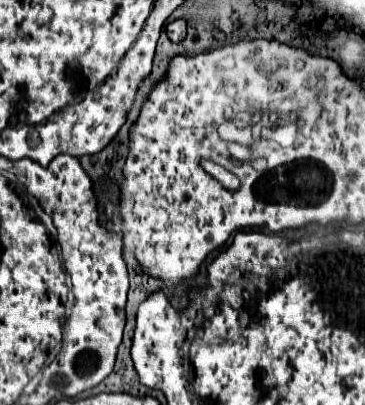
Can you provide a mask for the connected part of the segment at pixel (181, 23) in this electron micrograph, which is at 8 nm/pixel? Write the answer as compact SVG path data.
M176 19L172 23L166 25L166 35L170 37L170 41L180 43L186 37L186 21L184 19Z

